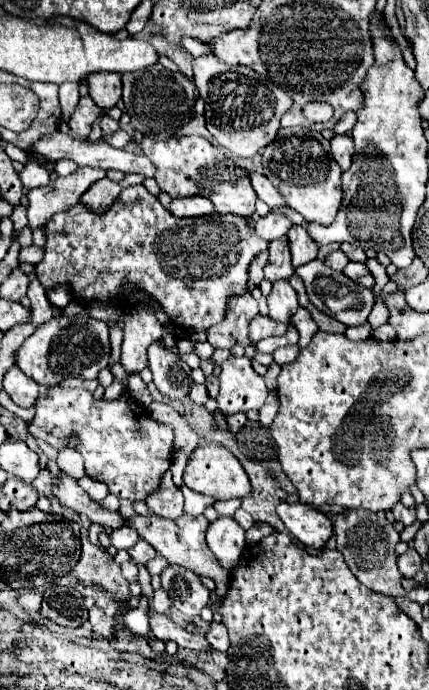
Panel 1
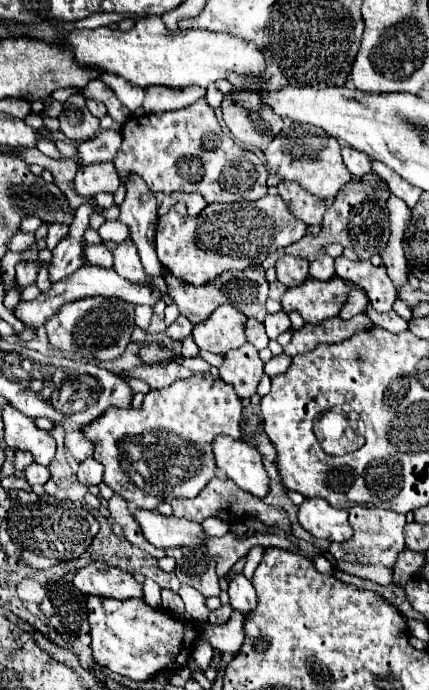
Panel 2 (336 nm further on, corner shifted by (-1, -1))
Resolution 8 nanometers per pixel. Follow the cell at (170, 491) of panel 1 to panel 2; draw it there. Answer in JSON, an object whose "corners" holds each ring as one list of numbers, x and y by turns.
{"corners":[[214,477,202,491,198,497,194,499,172,499,172,509,174,509,174,517,184,517,184,519,192,519,202,523,206,517,218,517,226,523,238,523,244,521,248,517,256,517,258,521,262,521,268,527,278,527,282,531,286,531,290,535,290,519,286,515,286,511,274,507,274,505,266,505,262,499,252,497,250,493,242,491,236,487,236,483,232,483,230,479,220,479]]}

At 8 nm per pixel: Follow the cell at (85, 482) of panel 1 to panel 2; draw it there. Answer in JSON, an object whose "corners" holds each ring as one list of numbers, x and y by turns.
{"corners":[[84,459,78,467,78,481,84,485,100,485,102,483,102,465,96,459]]}

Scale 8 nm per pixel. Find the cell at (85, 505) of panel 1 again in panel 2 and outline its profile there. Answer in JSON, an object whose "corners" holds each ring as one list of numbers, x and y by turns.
{"corners":[[134,511,136,521,142,527,144,537,154,547,204,547,206,543,206,531,200,523,194,523,190,519,176,519,176,517,164,517,156,511]]}

